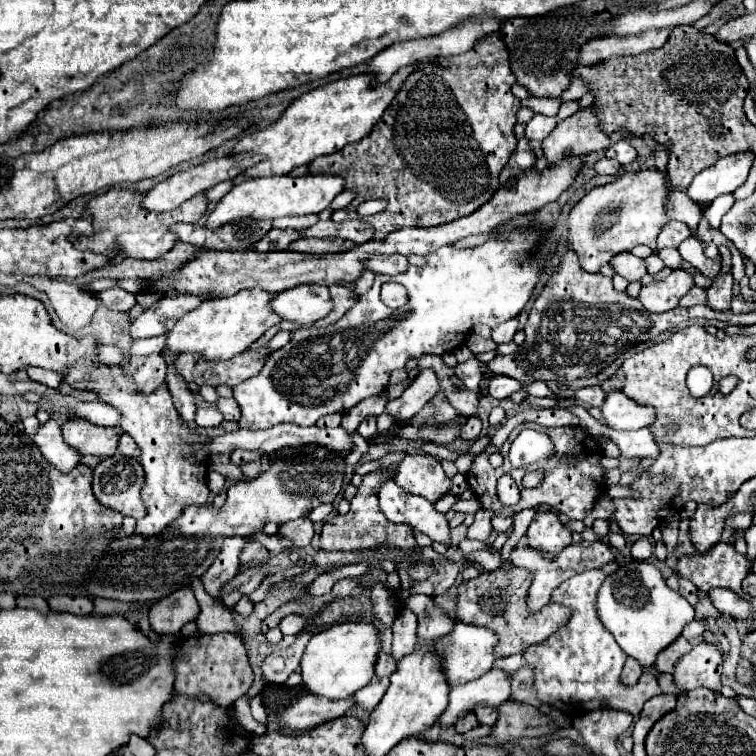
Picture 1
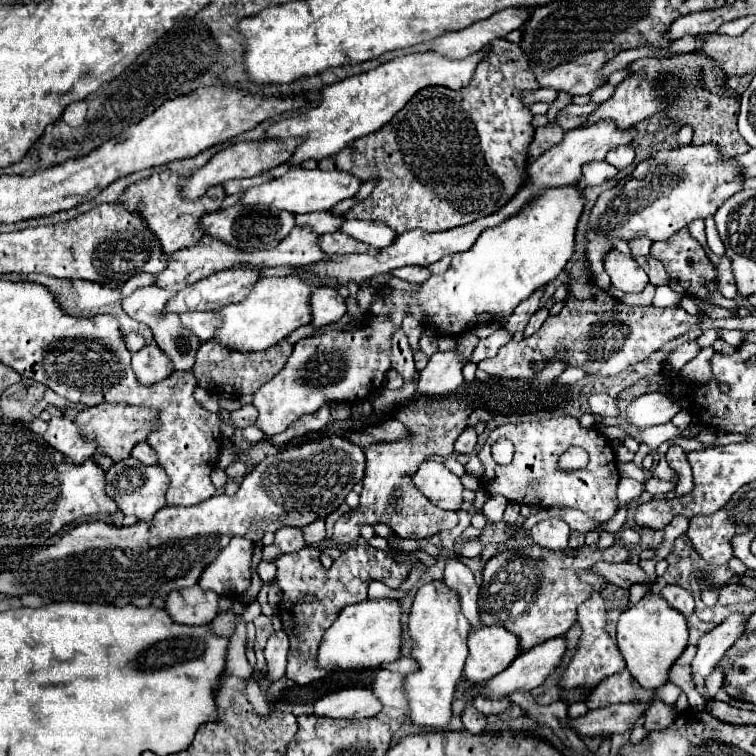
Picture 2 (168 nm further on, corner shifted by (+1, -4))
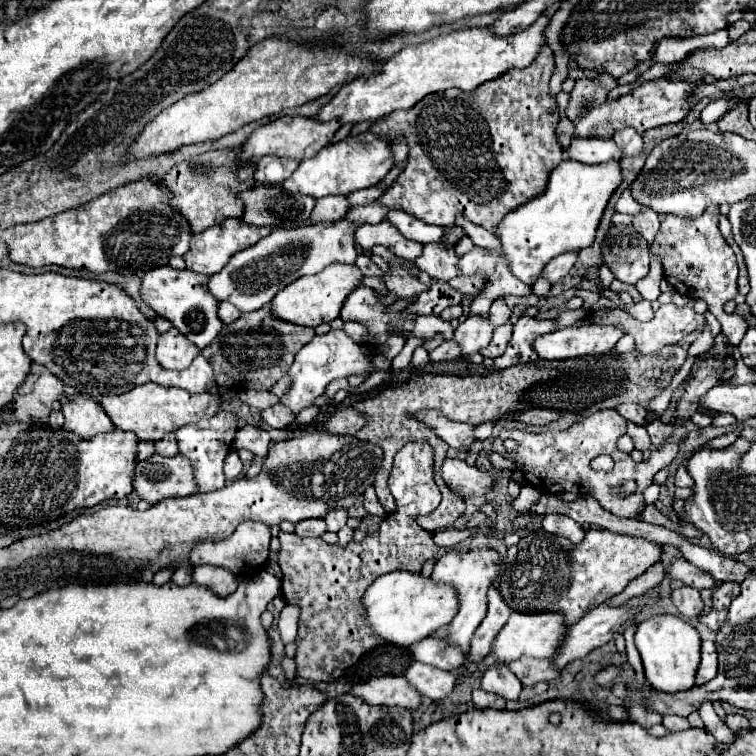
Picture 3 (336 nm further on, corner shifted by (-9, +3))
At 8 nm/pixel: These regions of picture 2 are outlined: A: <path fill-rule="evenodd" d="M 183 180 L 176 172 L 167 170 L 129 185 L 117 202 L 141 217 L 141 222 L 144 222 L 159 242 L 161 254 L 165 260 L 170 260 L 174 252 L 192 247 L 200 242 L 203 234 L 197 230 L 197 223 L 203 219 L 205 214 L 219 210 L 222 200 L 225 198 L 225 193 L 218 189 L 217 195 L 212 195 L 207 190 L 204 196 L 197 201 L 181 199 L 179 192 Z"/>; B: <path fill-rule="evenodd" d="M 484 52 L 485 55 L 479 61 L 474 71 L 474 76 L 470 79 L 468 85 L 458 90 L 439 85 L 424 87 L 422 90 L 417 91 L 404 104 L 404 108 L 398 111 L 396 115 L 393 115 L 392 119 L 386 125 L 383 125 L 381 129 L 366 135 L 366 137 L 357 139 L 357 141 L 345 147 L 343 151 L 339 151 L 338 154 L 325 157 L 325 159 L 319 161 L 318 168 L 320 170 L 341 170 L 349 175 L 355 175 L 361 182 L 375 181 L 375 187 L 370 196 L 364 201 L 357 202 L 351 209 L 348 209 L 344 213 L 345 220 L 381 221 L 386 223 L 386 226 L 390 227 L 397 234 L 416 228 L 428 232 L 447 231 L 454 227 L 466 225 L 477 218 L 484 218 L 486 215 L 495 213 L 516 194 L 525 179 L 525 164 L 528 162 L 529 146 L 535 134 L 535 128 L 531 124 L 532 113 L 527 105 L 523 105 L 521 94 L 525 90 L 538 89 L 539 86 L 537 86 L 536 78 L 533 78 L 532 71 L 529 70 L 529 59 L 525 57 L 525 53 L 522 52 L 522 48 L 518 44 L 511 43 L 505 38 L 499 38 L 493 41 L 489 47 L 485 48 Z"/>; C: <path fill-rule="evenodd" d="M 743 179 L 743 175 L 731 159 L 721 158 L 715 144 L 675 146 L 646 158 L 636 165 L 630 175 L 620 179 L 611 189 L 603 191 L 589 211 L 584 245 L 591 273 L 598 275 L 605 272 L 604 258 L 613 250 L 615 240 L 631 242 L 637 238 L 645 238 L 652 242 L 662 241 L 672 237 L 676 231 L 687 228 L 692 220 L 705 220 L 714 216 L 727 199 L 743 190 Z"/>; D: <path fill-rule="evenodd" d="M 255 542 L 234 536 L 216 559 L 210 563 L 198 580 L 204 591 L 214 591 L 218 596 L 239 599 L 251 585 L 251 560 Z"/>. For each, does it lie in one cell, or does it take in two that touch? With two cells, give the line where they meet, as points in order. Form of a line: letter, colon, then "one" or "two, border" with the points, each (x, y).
A: one
B: one
C: one
D: one

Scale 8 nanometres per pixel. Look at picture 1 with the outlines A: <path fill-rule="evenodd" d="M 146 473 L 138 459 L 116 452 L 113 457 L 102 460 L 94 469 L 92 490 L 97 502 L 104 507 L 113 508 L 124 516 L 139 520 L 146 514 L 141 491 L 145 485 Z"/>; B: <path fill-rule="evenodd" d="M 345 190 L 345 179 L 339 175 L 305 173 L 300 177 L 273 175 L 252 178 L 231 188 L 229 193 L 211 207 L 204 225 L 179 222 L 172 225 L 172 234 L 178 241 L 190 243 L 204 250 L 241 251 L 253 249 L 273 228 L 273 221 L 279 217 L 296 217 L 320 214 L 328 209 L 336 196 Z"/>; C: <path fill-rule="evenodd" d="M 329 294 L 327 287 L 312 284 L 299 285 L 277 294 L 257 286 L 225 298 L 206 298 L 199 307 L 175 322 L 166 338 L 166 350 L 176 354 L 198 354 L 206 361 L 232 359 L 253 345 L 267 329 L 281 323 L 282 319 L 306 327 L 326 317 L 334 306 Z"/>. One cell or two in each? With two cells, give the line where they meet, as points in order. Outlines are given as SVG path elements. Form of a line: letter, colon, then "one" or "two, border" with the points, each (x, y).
A: one
B: two, border (271, 220), (244, 217), (217, 229), (208, 229), (204, 224)
C: two, border (274, 294), (269, 305), (282, 318)

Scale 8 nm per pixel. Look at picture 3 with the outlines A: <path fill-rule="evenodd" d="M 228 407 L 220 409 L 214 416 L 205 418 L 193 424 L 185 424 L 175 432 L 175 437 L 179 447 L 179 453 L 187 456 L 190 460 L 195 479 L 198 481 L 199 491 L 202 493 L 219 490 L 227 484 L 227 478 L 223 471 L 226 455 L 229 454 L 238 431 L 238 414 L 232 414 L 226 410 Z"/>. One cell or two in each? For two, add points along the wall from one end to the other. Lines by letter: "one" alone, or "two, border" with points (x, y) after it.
A: one

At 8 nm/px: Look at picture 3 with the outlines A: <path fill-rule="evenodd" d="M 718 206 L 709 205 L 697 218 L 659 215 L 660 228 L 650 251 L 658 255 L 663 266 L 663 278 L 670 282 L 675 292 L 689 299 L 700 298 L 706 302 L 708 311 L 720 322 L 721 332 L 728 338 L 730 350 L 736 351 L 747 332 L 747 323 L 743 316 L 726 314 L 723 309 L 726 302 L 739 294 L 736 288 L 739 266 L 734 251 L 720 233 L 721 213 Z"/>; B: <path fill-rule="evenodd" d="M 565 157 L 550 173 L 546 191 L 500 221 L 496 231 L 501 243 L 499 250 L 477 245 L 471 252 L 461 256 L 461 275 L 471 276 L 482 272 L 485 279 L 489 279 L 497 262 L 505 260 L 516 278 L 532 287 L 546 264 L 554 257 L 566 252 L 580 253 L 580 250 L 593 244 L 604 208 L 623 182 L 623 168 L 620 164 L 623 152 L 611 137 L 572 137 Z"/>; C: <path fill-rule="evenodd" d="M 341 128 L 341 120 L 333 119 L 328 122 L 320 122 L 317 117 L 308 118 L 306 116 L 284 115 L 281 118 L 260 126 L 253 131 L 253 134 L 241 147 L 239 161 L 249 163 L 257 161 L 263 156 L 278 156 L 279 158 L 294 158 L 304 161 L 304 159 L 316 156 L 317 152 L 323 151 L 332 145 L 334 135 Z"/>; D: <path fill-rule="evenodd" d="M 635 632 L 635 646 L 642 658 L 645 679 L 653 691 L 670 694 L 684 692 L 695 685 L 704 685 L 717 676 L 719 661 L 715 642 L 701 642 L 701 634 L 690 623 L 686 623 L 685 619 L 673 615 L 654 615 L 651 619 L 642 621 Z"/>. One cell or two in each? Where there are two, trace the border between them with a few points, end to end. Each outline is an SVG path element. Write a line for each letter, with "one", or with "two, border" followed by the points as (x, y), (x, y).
A: one
B: two, border (566, 158), (576, 159), (583, 163), (601, 163), (609, 159), (617, 159), (619, 161)
C: one
D: two, border (701, 642), (700, 661), (694, 678), (696, 684)

